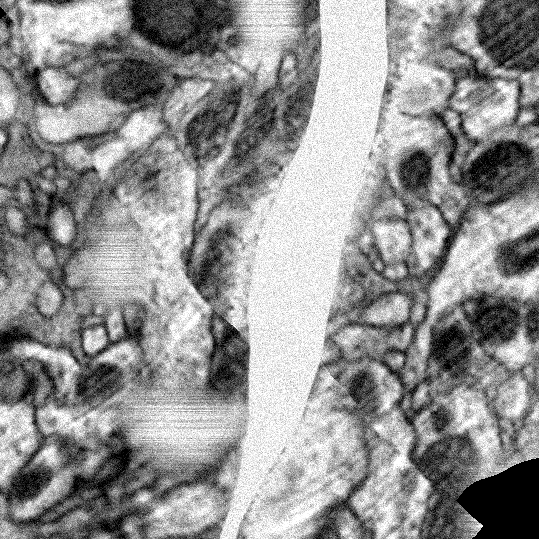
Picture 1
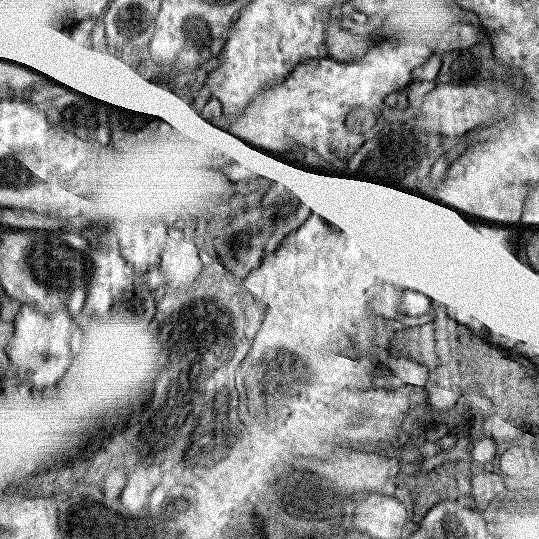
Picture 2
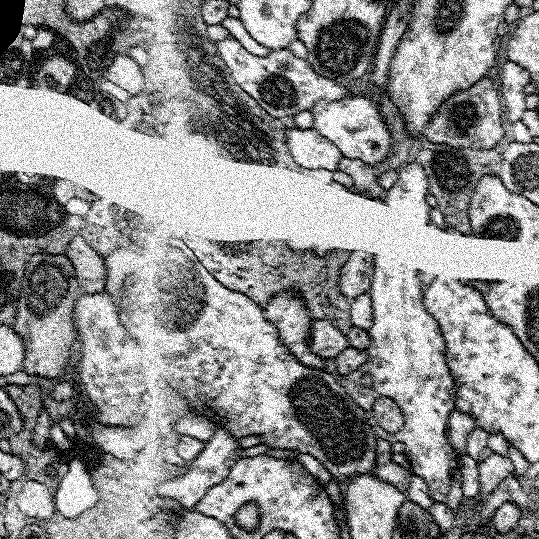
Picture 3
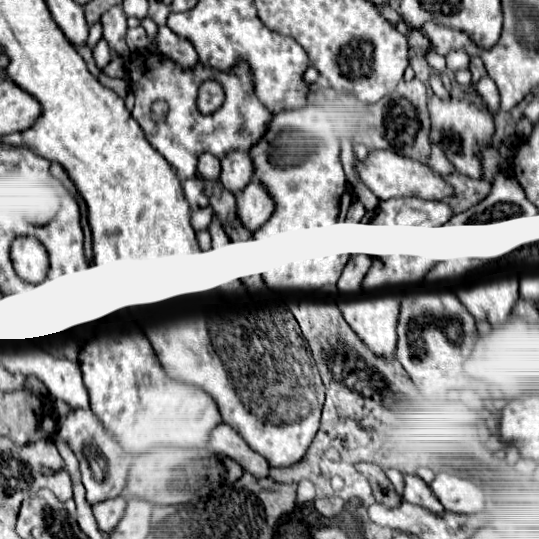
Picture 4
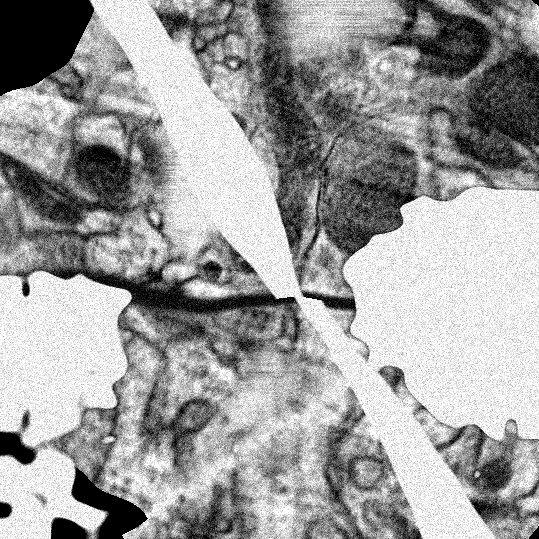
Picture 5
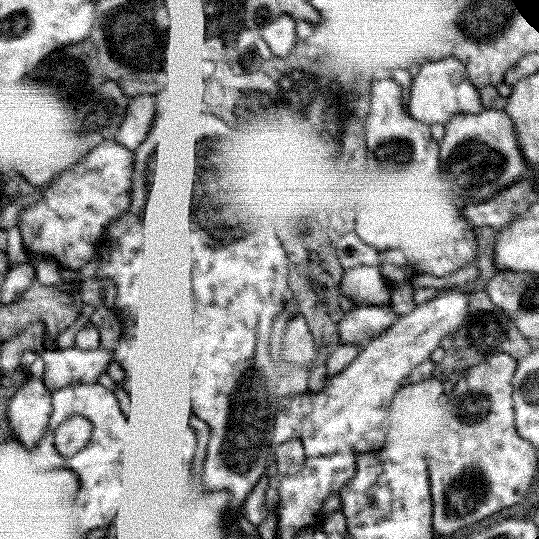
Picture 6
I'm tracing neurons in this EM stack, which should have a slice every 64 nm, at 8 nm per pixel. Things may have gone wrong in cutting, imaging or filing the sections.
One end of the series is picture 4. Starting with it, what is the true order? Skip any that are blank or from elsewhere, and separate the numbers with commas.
4, 5, 6, 3, 2, 1

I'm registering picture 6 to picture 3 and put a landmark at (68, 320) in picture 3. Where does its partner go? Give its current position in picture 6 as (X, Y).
(92, 148)

